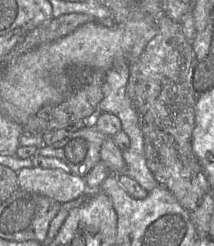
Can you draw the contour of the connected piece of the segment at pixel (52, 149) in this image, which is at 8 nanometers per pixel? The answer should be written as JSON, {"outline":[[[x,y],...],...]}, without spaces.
{"outline":[[[85,126],[59,142],[40,147],[37,154],[58,158],[69,167],[71,173],[85,178],[101,161],[100,150],[105,137],[94,126]]]}

